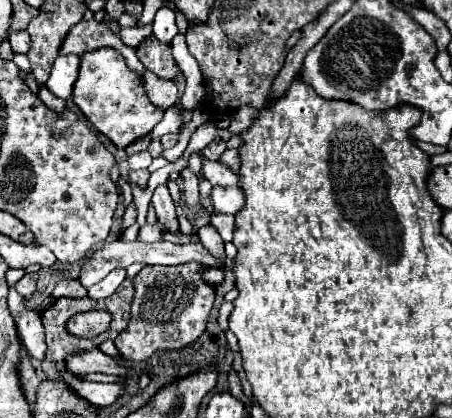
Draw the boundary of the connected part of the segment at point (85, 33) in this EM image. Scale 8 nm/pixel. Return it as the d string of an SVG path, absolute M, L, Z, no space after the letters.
M82 20L78 22L64 38L58 54L60 56L66 56L66 54L82 54L82 52L88 52L88 50L96 50L96 48L102 48L102 46L112 46L116 48L126 64L134 70L134 72L144 72L146 68L142 66L142 62L138 60L134 48L126 46L120 36L116 36L104 22L96 22L96 20Z

